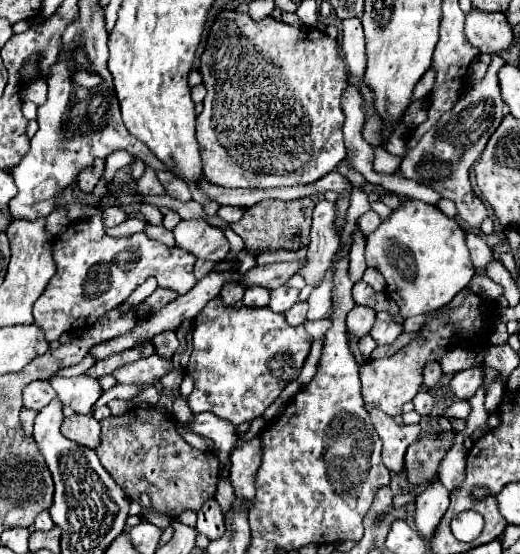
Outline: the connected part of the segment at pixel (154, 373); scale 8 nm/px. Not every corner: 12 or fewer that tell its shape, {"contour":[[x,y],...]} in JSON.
{"contour":[[153,354],[121,366],[113,376],[121,384],[143,384],[165,376],[169,360]]}

